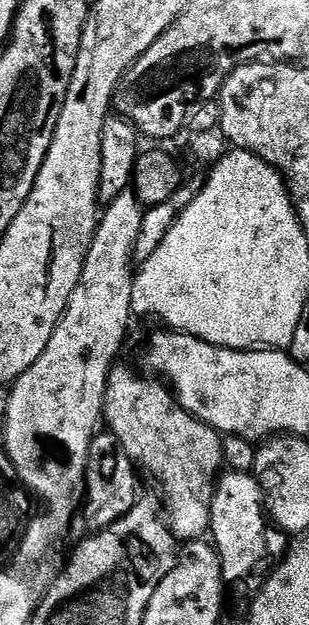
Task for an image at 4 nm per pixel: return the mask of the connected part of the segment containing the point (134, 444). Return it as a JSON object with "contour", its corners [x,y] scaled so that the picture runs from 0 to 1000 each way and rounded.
{"contour":[[[395,584],[362,587],[346,605],[333,643],[343,688],[379,699],[385,717],[424,733],[427,742],[460,758],[466,754],[469,758],[492,760],[505,776],[528,784],[540,842],[553,845],[570,864],[654,864],[683,846],[683,797],[696,792],[696,776],[725,746],[722,704],[706,690],[663,680],[592,653],[537,611],[502,603],[479,608],[479,613],[463,613],[460,603],[437,600],[424,587],[395,587]]]}

